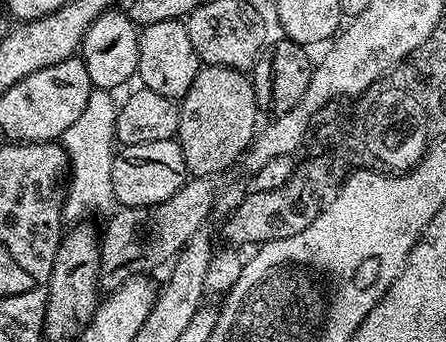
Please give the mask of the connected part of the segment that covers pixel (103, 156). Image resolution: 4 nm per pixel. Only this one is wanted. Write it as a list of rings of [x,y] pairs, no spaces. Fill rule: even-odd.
[[[91,89],[84,112],[60,139],[61,146],[70,158],[68,185],[64,190],[64,214],[70,220],[86,220],[97,210],[106,210],[114,202],[112,192],[112,164],[116,153],[114,125],[118,115],[115,95],[109,90]]]

